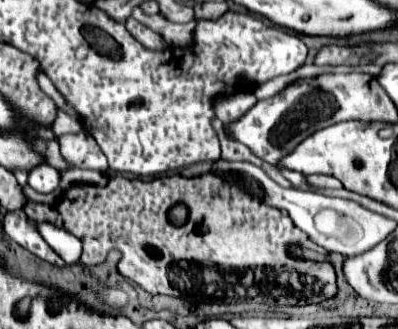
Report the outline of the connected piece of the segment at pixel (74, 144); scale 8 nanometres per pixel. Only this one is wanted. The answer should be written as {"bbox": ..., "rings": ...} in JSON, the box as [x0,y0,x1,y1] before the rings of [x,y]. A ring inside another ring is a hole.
{"bbox":[59,131,107,171],"rings":[[[81,131],[77,135],[63,135],[59,137],[61,145],[61,155],[73,165],[81,169],[97,169],[97,171],[107,171],[107,157],[99,149],[99,145],[91,139],[87,131]]]}

